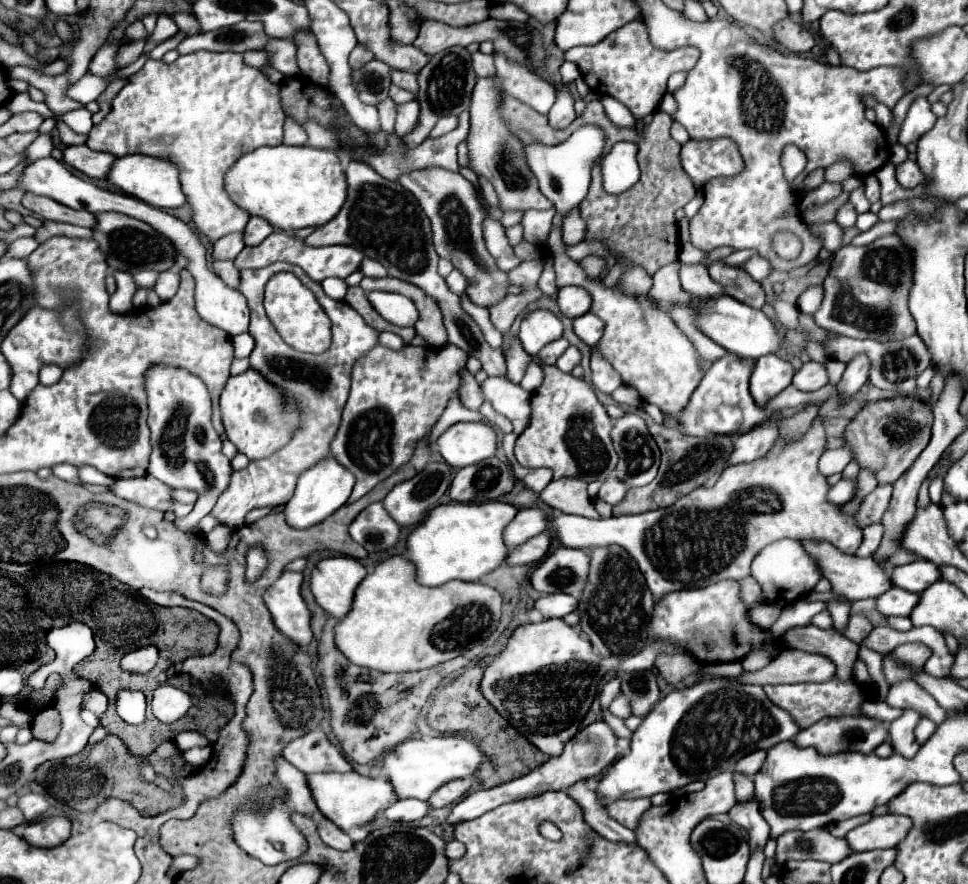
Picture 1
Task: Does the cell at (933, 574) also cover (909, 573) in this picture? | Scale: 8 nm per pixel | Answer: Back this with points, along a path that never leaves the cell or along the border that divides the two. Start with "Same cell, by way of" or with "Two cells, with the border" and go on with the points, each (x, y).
Same cell, by way of (921, 573)

